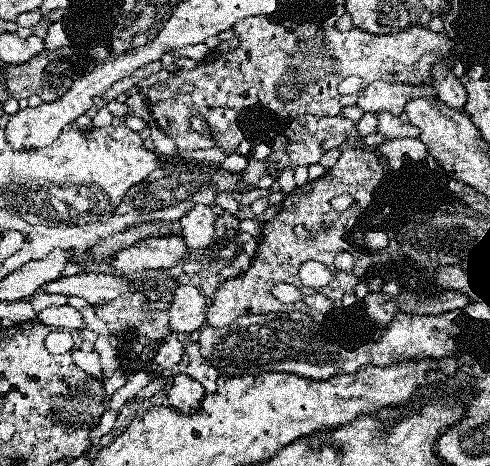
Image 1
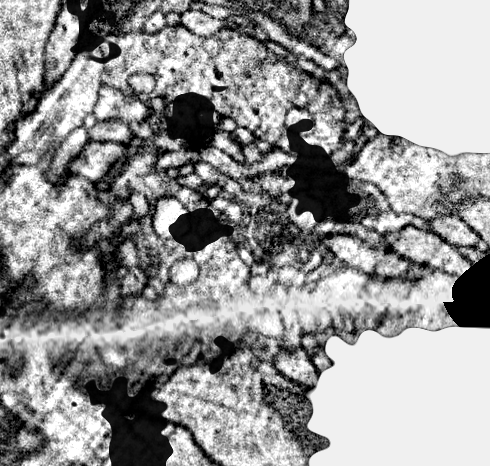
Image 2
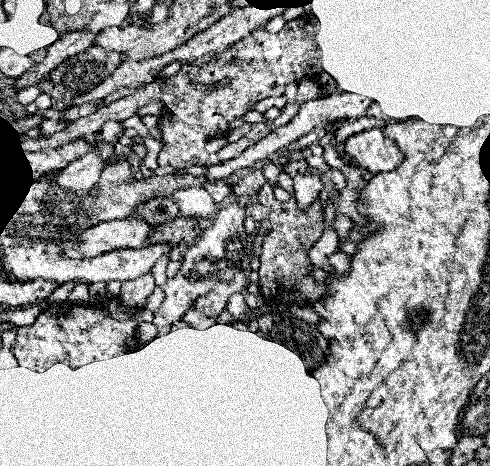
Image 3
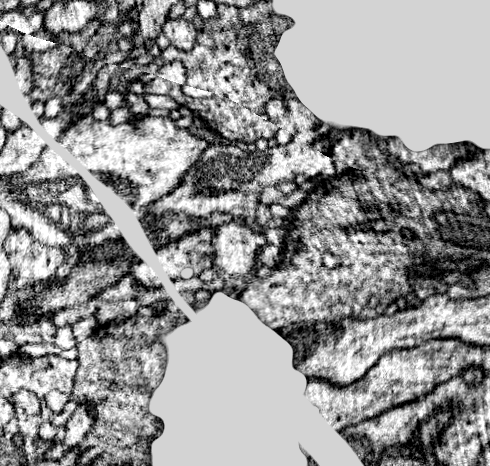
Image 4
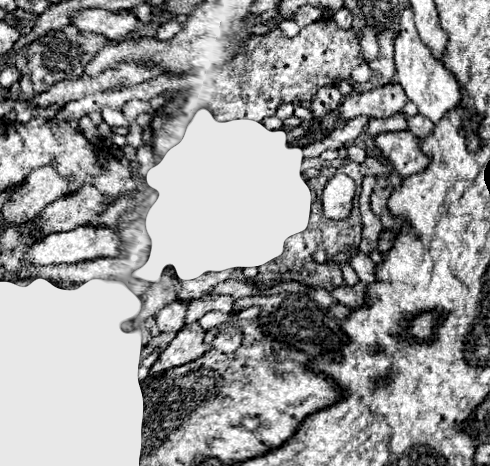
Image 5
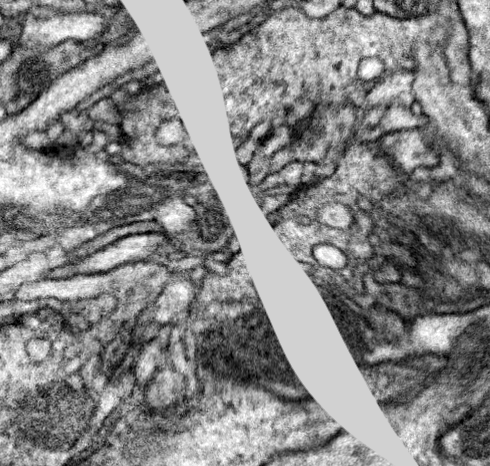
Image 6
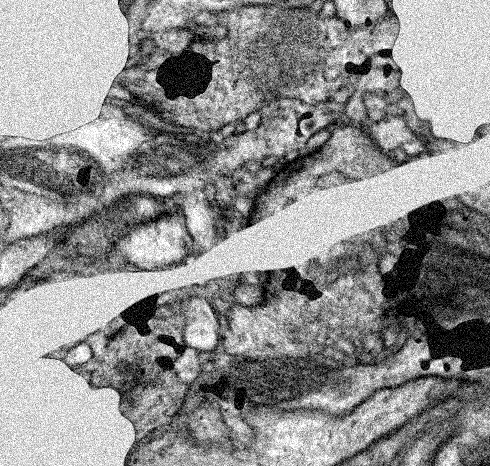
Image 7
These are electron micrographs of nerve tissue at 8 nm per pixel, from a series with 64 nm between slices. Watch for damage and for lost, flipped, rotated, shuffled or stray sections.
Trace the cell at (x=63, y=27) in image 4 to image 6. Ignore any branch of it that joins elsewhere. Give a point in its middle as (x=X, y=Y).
(x=43, y=26)

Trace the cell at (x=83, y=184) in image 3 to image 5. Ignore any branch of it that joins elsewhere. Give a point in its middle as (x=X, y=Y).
(x=45, y=187)

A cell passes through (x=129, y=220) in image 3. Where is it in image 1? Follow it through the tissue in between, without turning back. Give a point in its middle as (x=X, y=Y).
(x=31, y=277)

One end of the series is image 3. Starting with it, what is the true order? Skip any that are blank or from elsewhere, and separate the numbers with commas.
3, 5, 2, 6, 1, 7, 4

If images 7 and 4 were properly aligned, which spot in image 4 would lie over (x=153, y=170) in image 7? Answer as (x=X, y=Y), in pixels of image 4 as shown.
(x=197, y=189)

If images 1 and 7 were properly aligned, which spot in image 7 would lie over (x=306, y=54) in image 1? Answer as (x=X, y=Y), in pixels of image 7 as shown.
(x=291, y=43)

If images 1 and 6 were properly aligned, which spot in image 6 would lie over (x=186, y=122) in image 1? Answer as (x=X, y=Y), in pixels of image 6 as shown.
(x=158, y=133)

